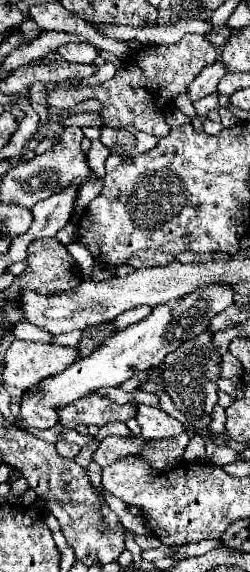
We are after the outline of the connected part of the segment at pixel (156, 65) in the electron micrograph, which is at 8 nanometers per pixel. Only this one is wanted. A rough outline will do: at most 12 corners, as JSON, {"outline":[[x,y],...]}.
{"outline":[[206,36],[140,46],[100,86],[48,88],[66,110],[94,98],[104,126],[160,138],[165,107],[218,60]]}

